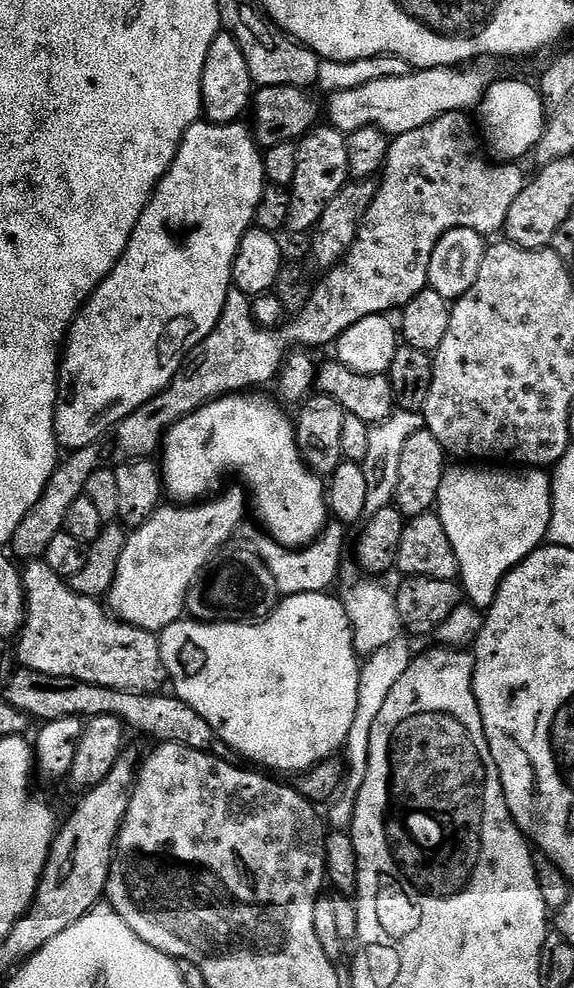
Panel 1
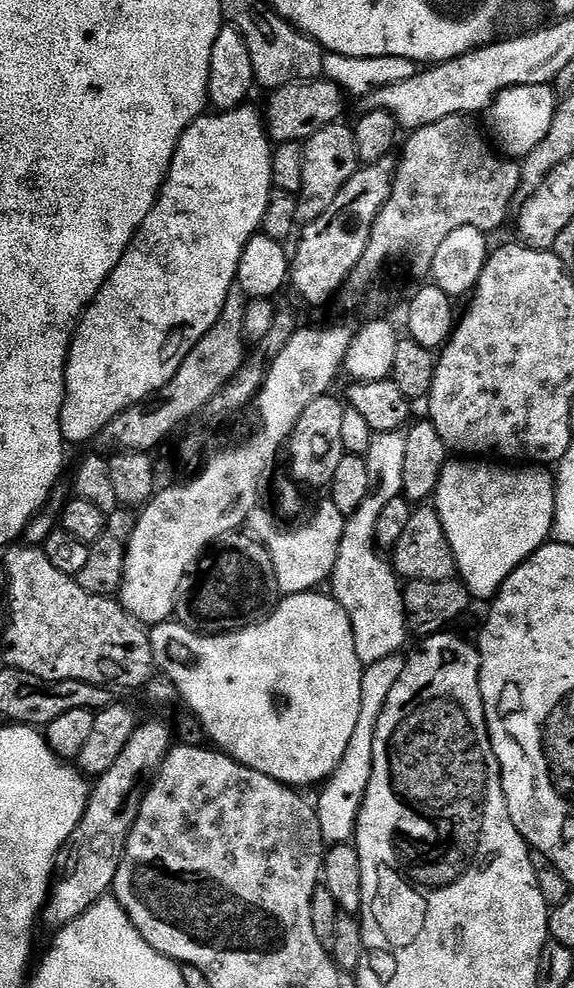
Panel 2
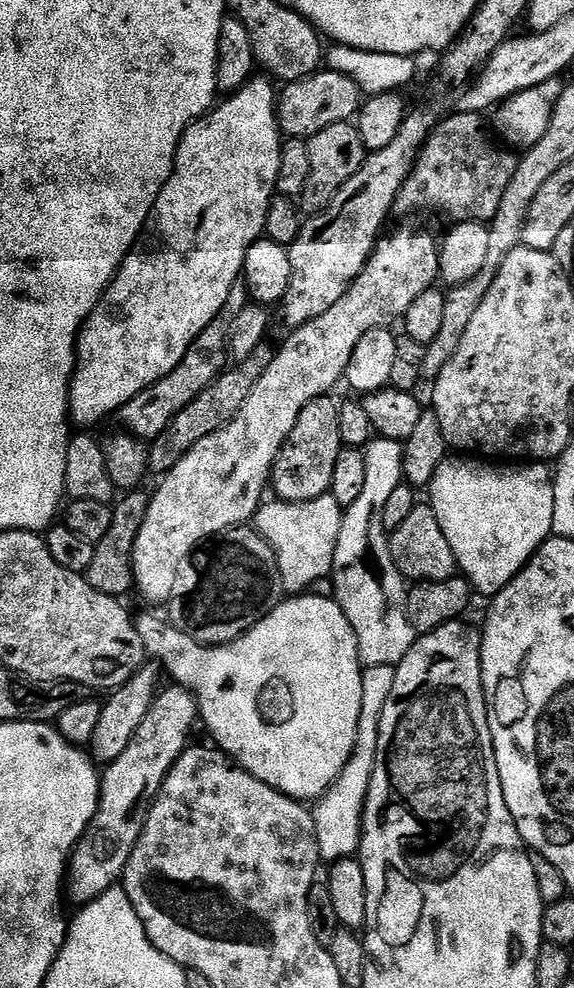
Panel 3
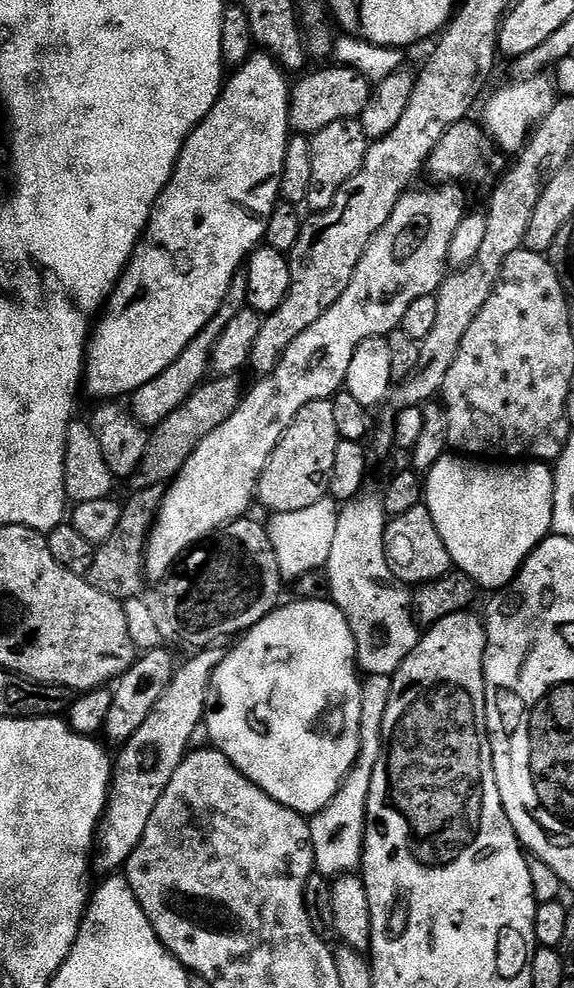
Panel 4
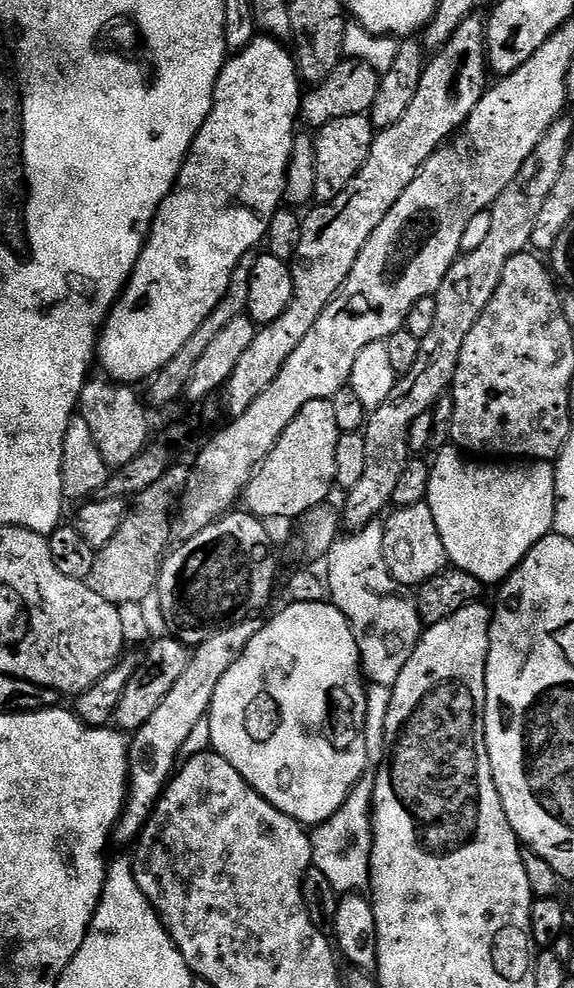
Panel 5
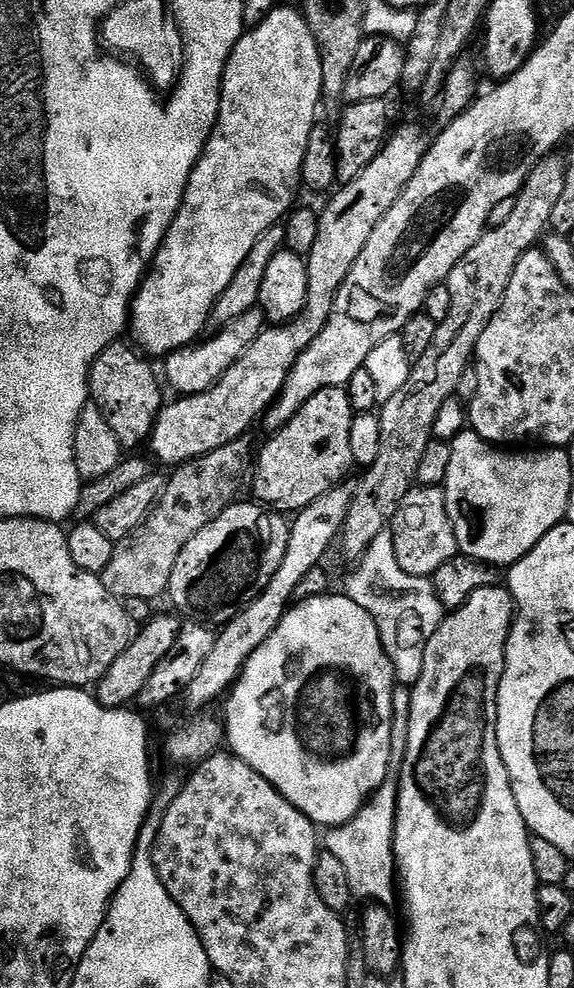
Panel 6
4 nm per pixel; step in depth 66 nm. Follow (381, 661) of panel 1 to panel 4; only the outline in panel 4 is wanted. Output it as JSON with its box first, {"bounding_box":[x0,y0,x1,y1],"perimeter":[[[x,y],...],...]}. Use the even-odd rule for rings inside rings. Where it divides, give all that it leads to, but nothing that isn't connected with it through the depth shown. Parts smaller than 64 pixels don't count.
{"bounding_box":[310,675,392,878],"perimeter":[[[369,675],[363,681],[363,685],[362,734],[356,764],[331,803],[310,820],[310,838],[314,842],[316,872],[327,878],[355,873],[361,867],[364,858],[364,831],[368,828],[370,782],[374,778],[374,766],[378,766],[380,750],[384,746],[381,734],[386,708],[392,697],[392,676]]]}

